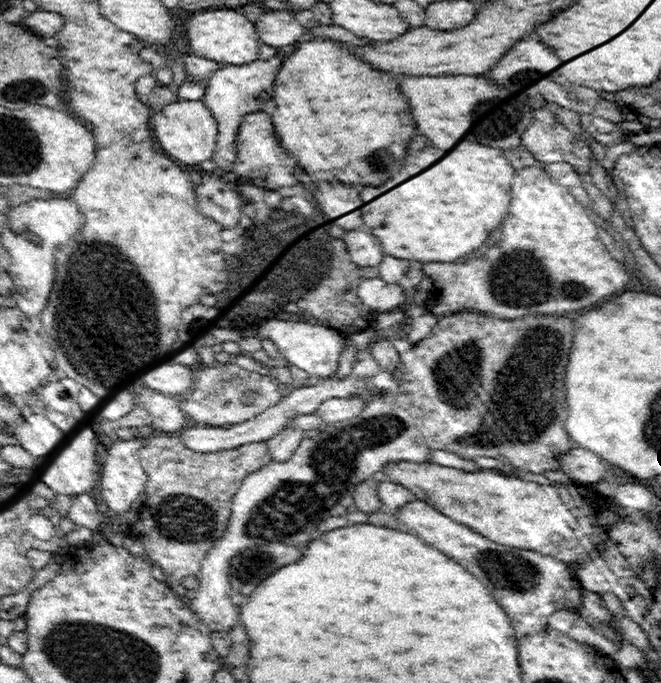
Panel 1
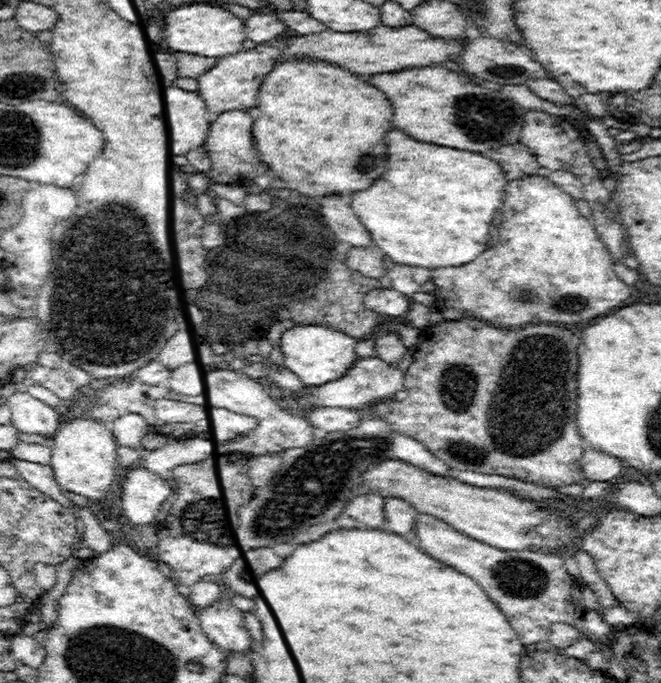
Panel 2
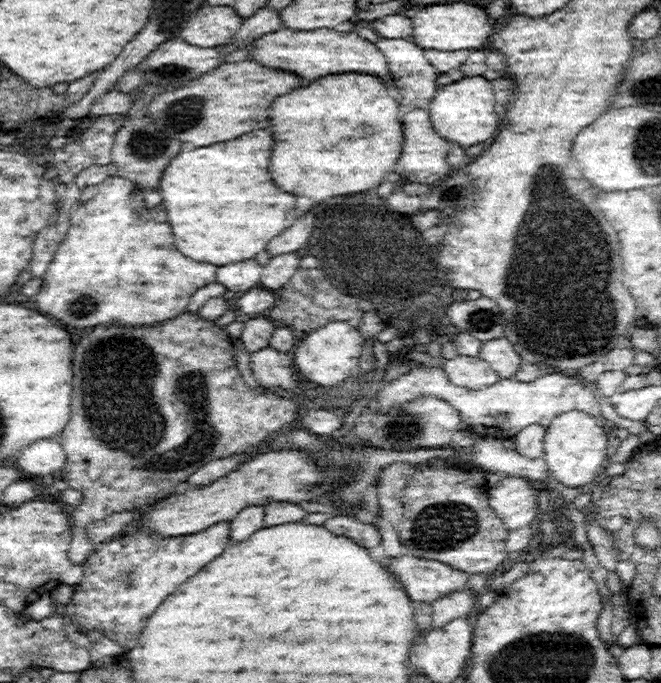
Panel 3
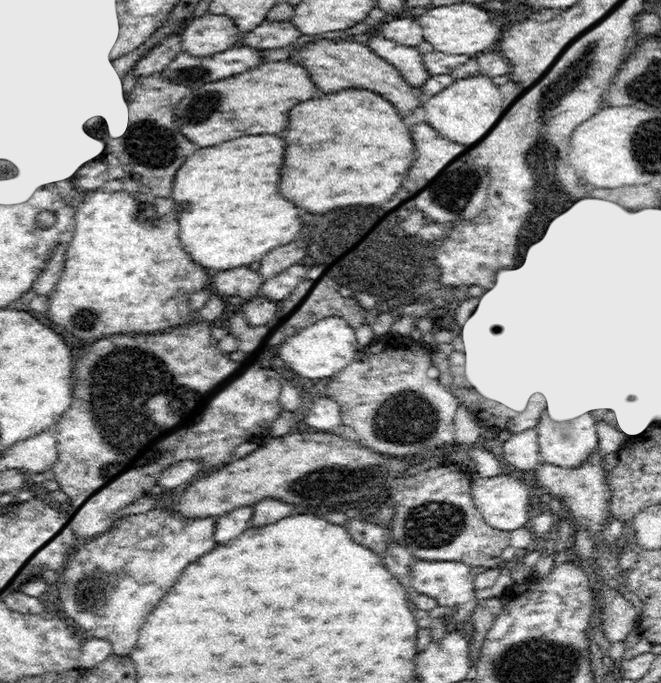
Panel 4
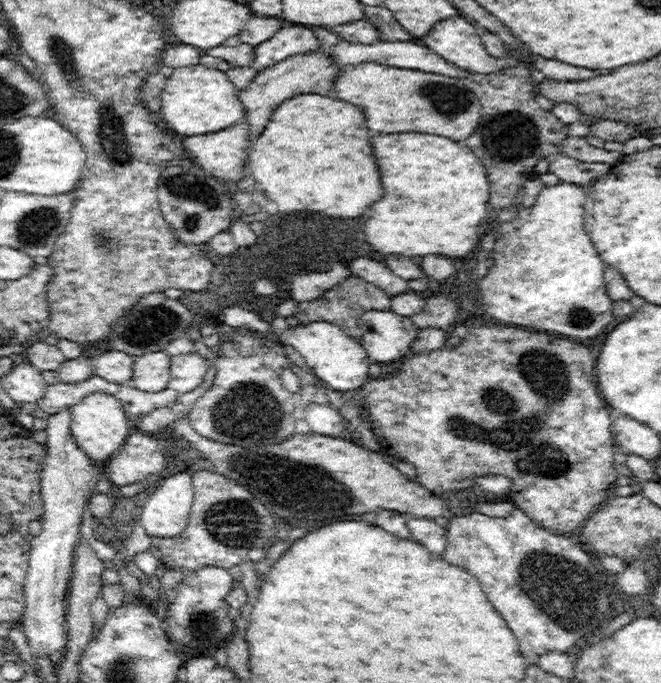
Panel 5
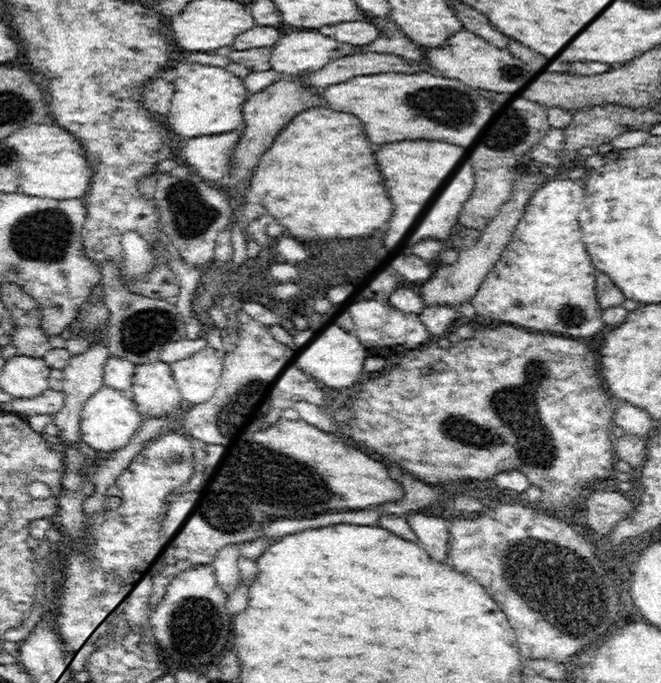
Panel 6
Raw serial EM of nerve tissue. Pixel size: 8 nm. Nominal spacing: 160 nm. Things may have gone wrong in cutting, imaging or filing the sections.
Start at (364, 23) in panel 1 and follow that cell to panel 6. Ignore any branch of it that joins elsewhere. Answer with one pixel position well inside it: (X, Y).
(304, 1)

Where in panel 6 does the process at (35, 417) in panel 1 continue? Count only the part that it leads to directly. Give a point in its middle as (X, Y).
(23, 376)

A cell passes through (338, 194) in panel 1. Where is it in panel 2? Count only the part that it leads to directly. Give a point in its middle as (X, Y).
(339, 217)

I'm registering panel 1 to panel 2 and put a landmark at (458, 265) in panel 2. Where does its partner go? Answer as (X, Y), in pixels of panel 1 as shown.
(461, 259)

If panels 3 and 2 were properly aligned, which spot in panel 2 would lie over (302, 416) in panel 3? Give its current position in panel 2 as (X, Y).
(353, 417)

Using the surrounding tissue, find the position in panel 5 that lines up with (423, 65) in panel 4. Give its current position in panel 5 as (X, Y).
(242, 59)

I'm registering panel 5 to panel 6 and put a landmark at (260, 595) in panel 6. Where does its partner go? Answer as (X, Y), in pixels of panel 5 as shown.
(269, 602)

